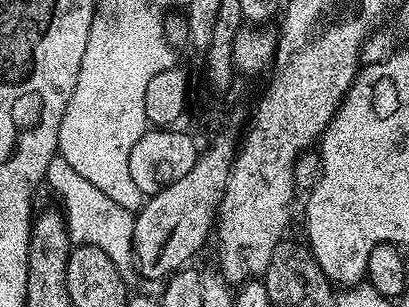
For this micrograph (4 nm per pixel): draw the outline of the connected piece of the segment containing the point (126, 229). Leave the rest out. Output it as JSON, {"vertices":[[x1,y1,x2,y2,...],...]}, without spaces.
{"vertices":[[61,154,53,156,51,165,47,165,45,174,47,187,57,194,60,210,65,217,67,233,70,244,82,247,83,245,95,245,95,249,103,249,111,261,119,269,119,273,129,277,134,274,135,264,133,261,133,220,134,212,123,209,123,205,115,205,111,197,107,197,100,189,95,189,91,181,79,177,71,165,67,165]]}

